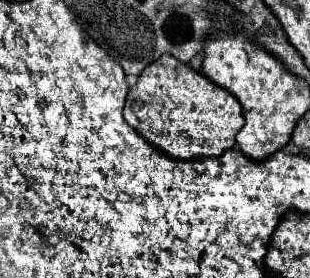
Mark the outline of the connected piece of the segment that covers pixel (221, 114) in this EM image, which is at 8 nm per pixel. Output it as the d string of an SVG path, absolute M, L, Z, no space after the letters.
M163 54L159 60L151 62L141 72L141 76L137 78L137 84L129 88L123 116L127 124L133 130L137 130L147 142L151 142L153 146L161 148L161 152L175 156L179 160L191 160L191 158L203 158L203 156L217 158L225 150L235 146L235 136L243 128L243 112L241 112L239 100L231 92L207 80L207 76L193 70L189 64L177 60L171 54Z

